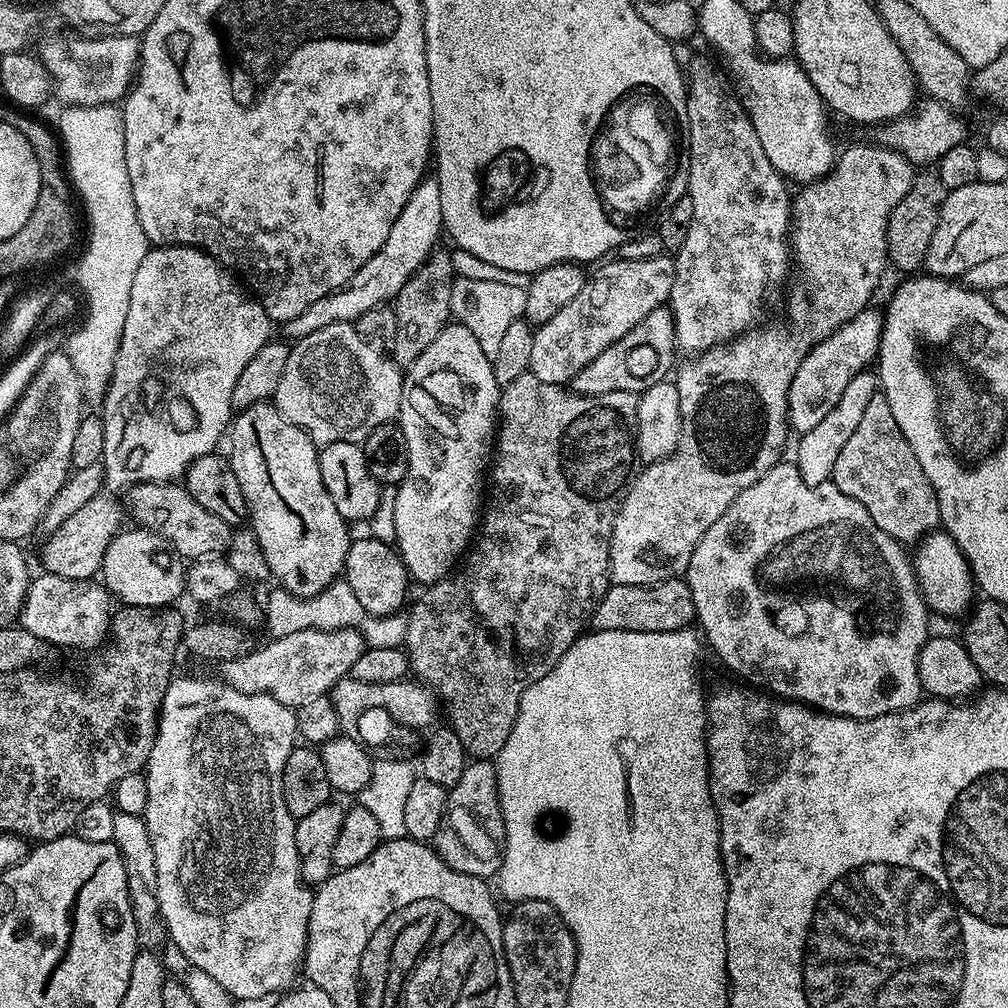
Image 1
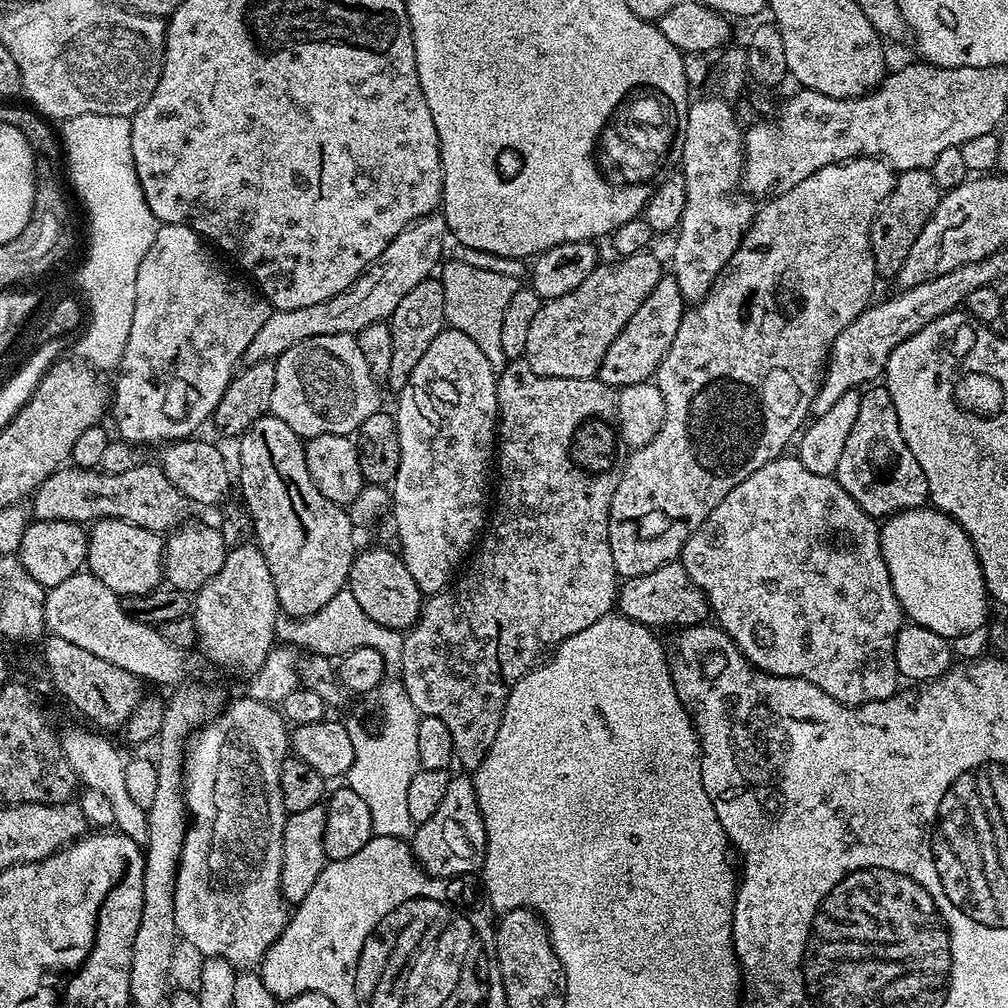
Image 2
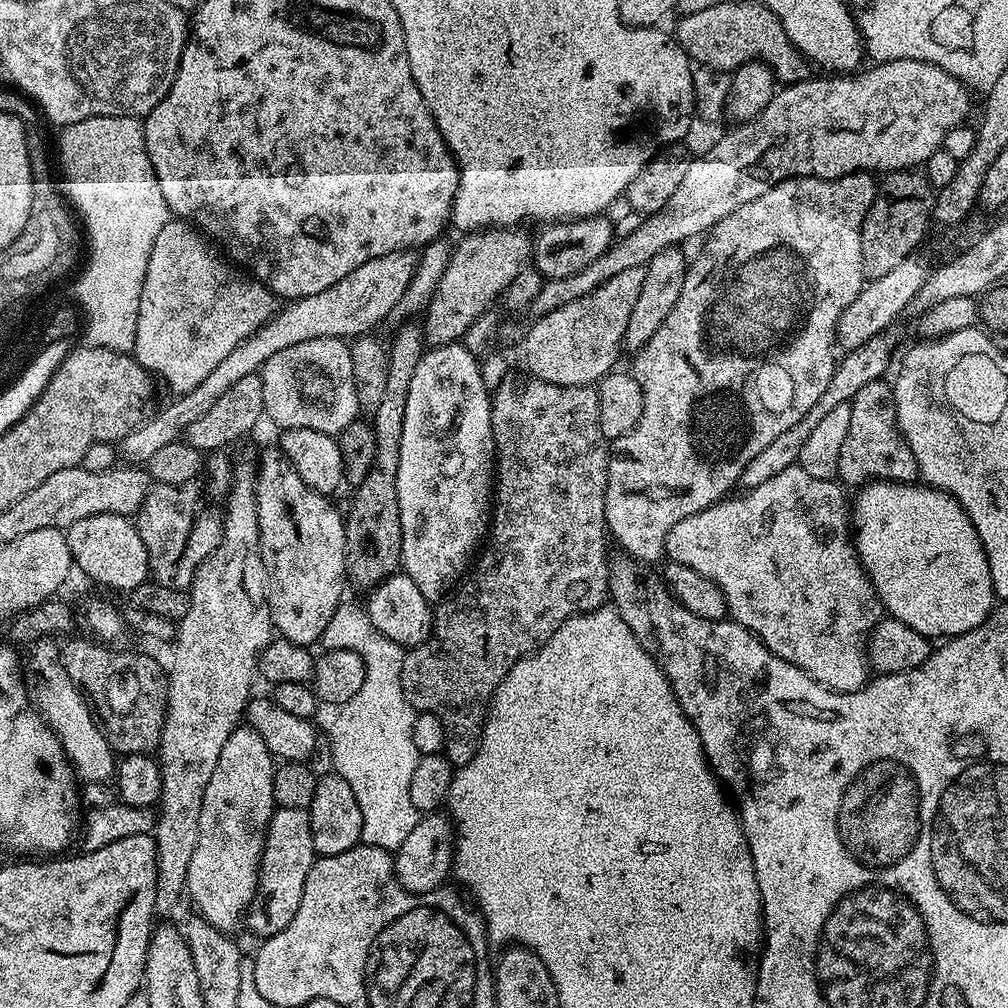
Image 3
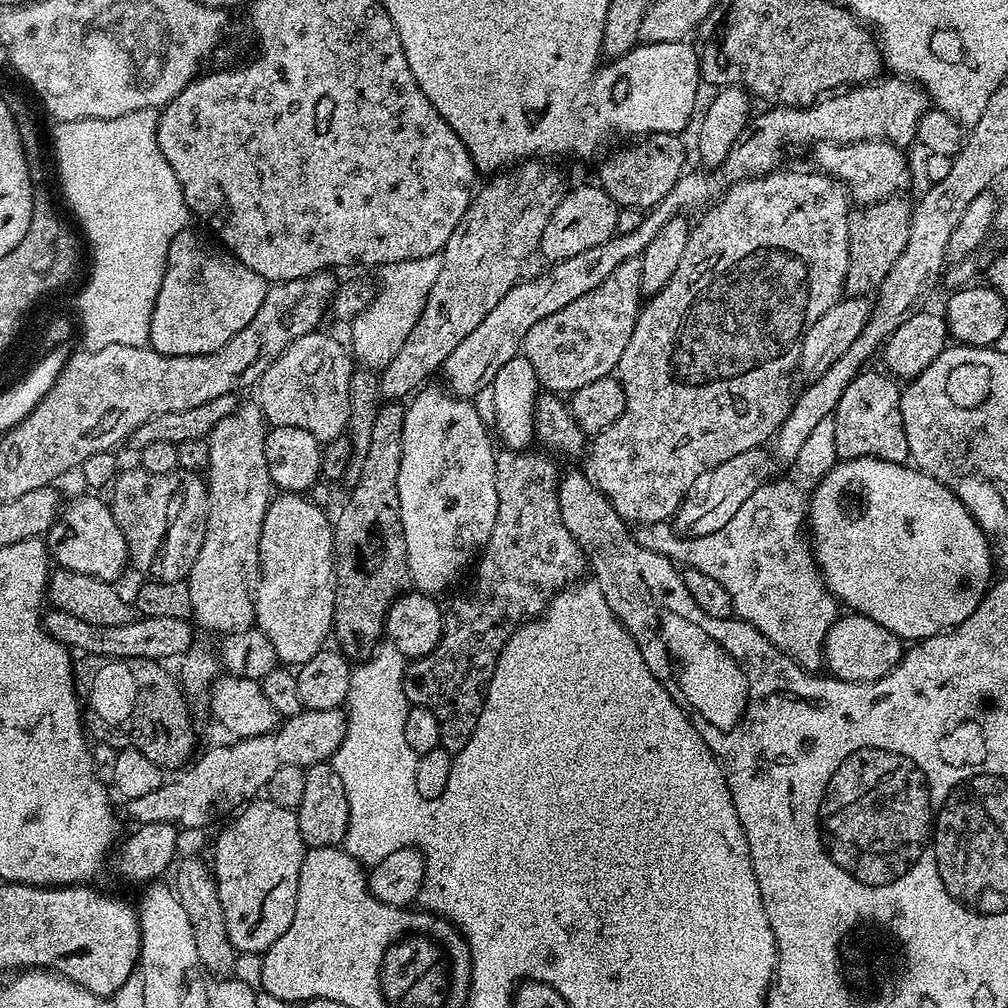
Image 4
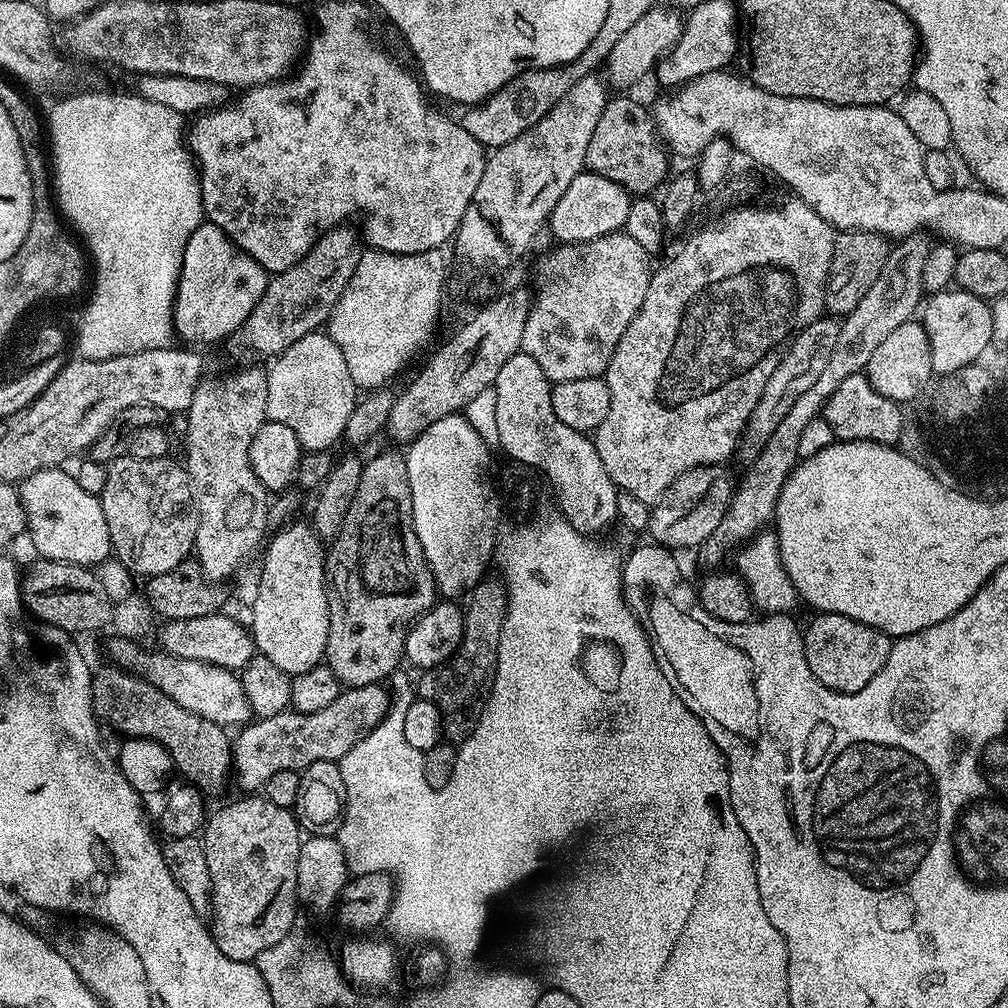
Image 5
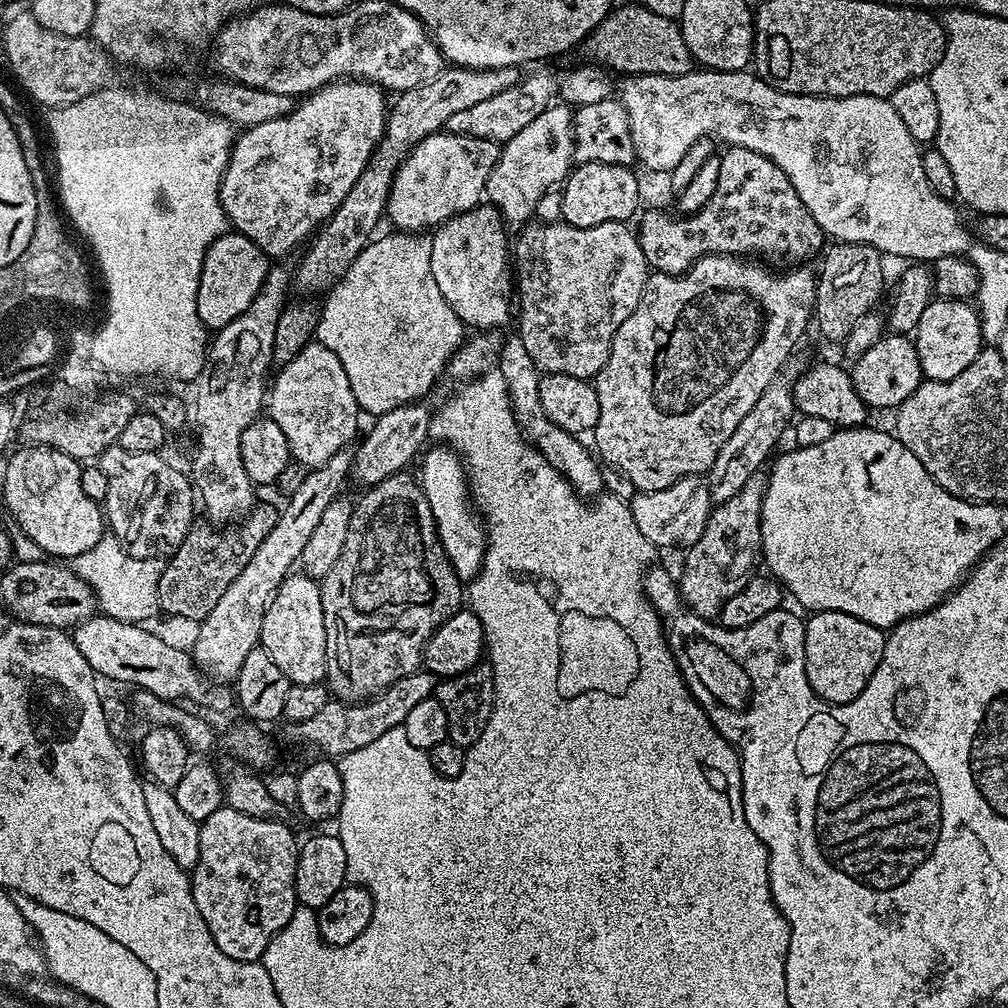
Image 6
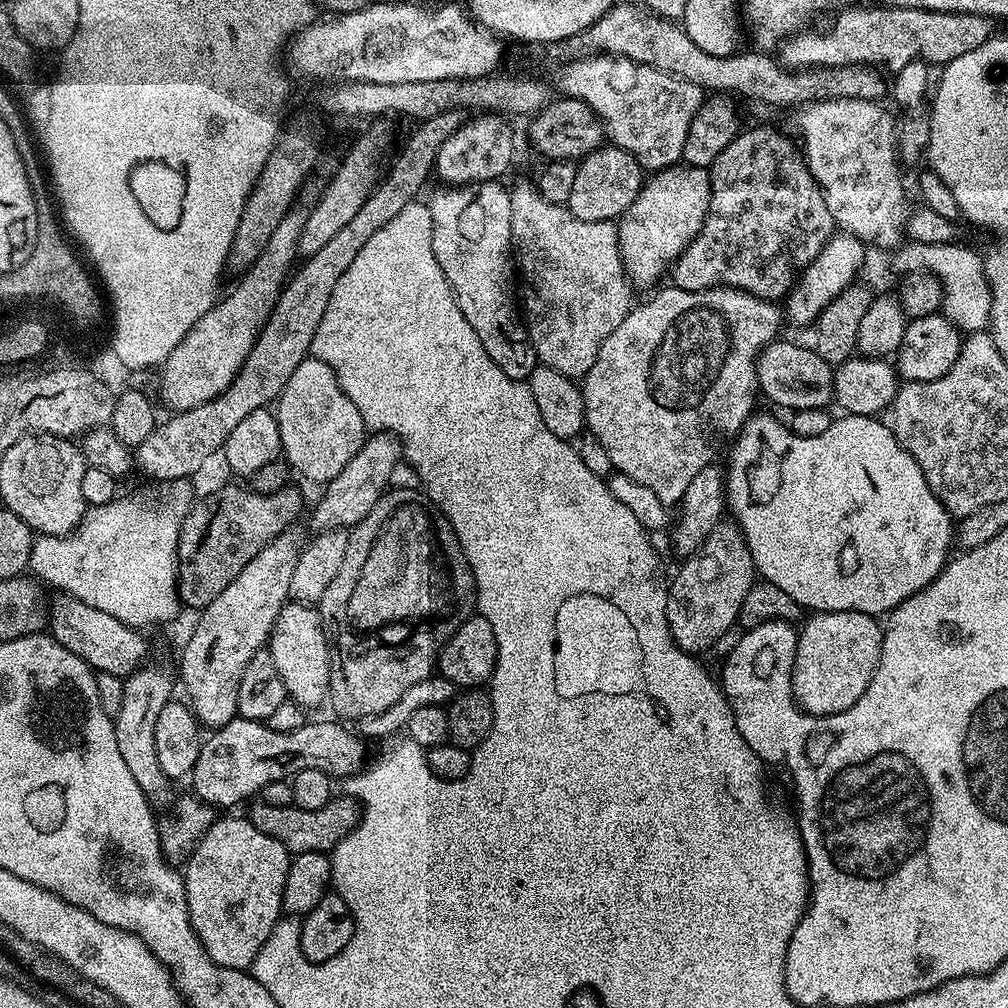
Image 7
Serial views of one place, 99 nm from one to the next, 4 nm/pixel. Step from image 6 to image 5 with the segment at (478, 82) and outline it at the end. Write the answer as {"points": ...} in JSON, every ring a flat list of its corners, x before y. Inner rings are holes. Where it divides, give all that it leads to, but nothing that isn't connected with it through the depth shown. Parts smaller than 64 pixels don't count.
{"points":[[348,227,331,228,329,232,324,232,297,264,290,266,285,272,275,273,269,279,250,318,246,318,244,325,226,341,228,356,237,360,237,365,248,366,253,362,275,358,290,346,294,346,298,338,306,338,306,334,327,325,362,255,357,229,355,232]]}

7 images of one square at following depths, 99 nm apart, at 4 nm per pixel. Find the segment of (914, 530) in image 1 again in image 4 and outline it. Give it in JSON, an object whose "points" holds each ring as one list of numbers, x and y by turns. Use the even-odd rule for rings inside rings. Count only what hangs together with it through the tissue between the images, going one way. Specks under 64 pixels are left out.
{"points":[[860,371,848,383,846,390,842,390,842,398,838,398,836,411,831,415,837,457,840,460,853,460,869,456,895,464,905,463,909,459,909,454,900,409,901,385,883,371,868,371]]}

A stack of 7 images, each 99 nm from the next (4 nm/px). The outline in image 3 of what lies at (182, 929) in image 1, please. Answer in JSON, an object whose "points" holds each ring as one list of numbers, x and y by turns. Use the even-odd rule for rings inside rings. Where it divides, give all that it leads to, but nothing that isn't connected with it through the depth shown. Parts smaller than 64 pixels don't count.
{"points":[[238,726,230,734,230,738,226,742,226,746,222,746,222,754,218,758,218,766,214,766,214,774,210,774,210,782,206,782,206,790,202,798,202,810,198,818,198,846,194,846,194,858,190,858,190,870,188,871,188,883,186,885,187,899,192,899,195,911,206,922,210,922,210,926,217,928,219,932,235,933,235,928,241,927,242,921,245,919,248,906,256,896,256,883,260,881,260,860,264,856,264,840,268,836,268,825,271,824,273,815,278,807,274,798,274,782,272,774,274,771,274,757,271,750,266,746,266,742,262,740,259,734,253,728,247,726]]}

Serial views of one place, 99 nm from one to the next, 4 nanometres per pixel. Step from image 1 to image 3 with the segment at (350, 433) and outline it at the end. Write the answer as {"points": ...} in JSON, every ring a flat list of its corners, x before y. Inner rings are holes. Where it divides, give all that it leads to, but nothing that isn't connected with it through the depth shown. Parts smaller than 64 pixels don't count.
{"points":[[318,338,286,346,264,363,258,375,262,378,264,416,272,419,277,429,305,428,339,434,361,415,351,350,344,340]]}

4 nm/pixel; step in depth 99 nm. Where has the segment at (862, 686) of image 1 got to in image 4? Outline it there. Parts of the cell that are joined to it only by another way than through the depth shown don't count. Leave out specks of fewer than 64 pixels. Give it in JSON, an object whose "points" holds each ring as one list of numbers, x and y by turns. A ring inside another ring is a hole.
{"points":[[769,479,767,482,761,484,758,490,754,490,754,494,750,494,750,498,746,498,746,502,742,502,742,510,738,510,738,514,734,514,734,518,730,518,730,522,726,522,726,526,722,526,722,530,714,530,714,534,686,536,678,534,671,523,665,522,662,524,646,524,637,527,634,532,634,538,646,550,654,550,654,554,662,554,666,559,675,562,677,565,697,568,698,570,702,570,702,574,710,574,710,578,717,580,718,583,725,588,726,594,730,594,730,598,732,599,732,611,739,619,750,626,754,626,768,641,781,648,791,660,795,660,801,668,816,670,821,667,824,639,826,638,826,634,832,629,832,623,838,618,838,611,836,612,836,608,838,609,838,601,836,597,824,587,824,581,819,571,814,567,813,557,806,547,806,492,803,492,798,485,791,484,788,480]]}

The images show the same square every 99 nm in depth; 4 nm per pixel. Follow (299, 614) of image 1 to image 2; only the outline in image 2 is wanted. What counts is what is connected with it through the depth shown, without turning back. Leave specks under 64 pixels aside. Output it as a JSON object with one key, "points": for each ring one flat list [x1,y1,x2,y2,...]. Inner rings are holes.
{"points":[[347,590,334,594,334,598,330,598,330,602,322,606,322,610,309,616,297,618,281,615,276,621,276,638,281,645,291,646,297,650,310,647,312,640,328,640,329,646,337,648,337,653,340,654,355,648,378,650,378,654,382,654,385,665,388,666,395,665,399,661,404,645,403,631,374,622,374,618,370,618,370,614,366,614,366,610,358,606,354,594]]}

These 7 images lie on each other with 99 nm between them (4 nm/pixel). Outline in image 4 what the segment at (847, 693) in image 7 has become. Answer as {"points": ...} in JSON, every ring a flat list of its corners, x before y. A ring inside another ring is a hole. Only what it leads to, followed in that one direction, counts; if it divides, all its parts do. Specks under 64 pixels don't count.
{"points":[[844,614,832,623,832,629,824,639,822,664,829,668,835,679,848,686,869,684,894,670,906,648,899,636,895,636,886,626,874,622,865,616]]}

